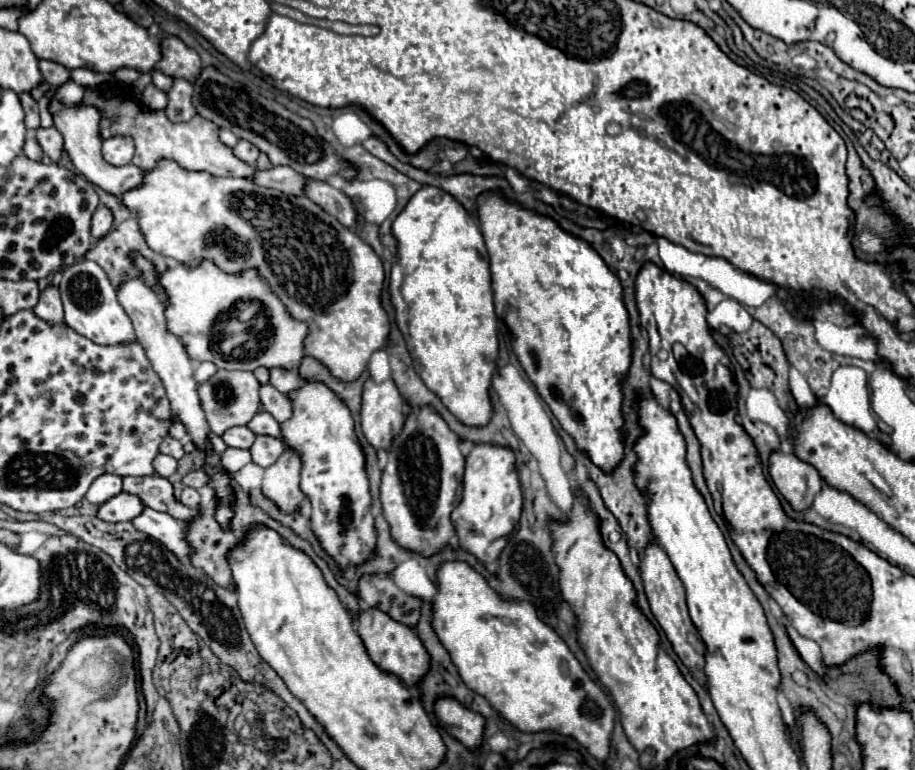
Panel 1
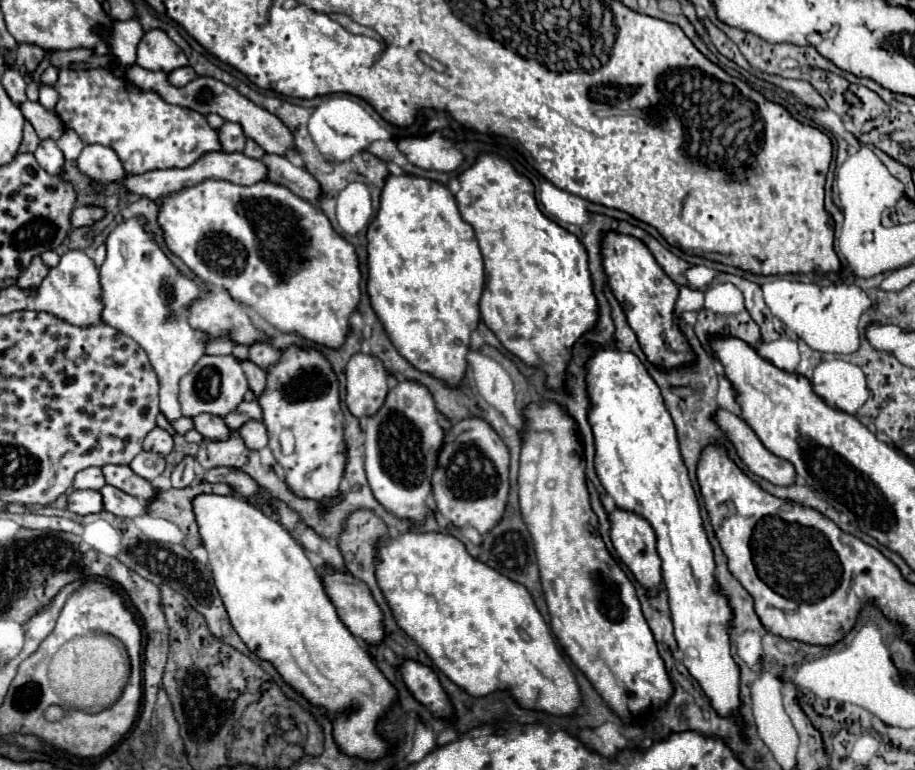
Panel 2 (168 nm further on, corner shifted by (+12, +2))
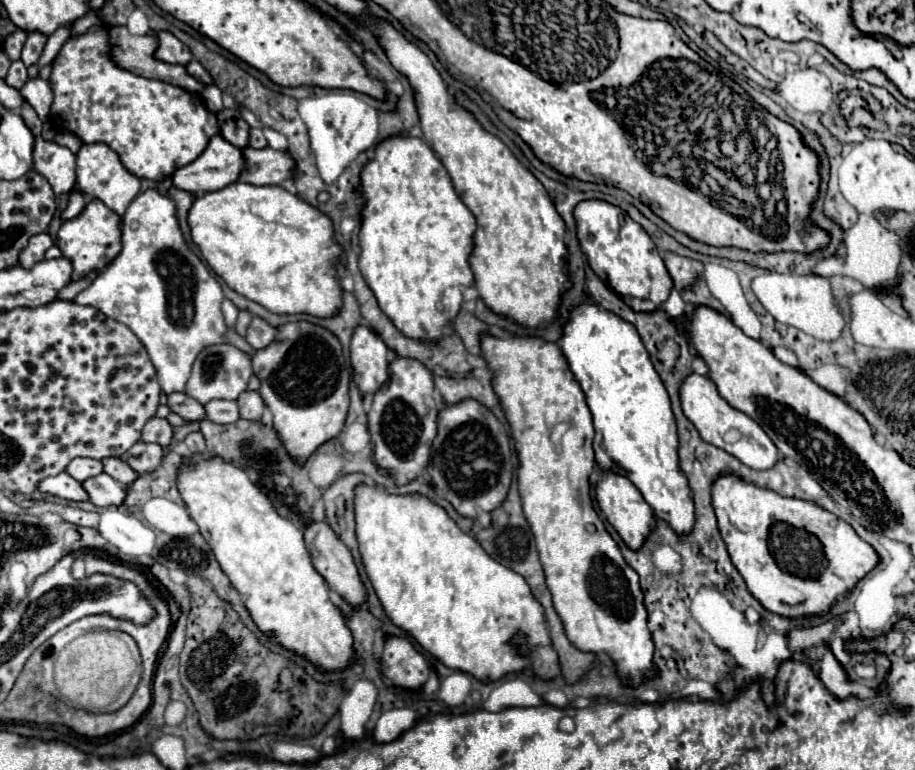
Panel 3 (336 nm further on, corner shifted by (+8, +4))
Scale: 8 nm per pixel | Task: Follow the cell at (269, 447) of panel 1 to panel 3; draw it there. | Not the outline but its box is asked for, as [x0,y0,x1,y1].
[238,392,264,422]

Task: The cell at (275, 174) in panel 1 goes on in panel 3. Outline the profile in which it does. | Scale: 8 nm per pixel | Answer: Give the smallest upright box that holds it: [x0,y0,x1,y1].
[172,136,244,196]

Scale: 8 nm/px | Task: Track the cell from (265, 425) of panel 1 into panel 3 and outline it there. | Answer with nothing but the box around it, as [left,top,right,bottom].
[204,400,240,424]

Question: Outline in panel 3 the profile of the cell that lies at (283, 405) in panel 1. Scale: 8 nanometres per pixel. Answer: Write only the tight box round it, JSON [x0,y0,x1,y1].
[74,190,254,394]

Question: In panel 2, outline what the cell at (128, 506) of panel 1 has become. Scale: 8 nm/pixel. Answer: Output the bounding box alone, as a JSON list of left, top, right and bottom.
[68,490,104,514]

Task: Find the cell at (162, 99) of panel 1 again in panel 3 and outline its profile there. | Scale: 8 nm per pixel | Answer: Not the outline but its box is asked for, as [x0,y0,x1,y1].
[108,26,206,94]

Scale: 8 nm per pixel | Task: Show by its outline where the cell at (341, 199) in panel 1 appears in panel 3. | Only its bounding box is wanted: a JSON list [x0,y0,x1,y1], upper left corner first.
[240,146,296,186]

